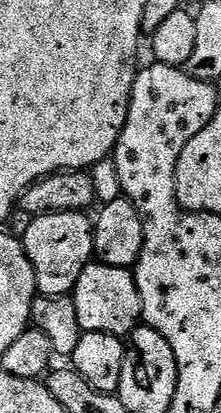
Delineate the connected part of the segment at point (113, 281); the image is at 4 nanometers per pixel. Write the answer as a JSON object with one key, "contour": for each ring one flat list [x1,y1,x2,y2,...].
{"contour":[[91,261,84,273,80,273,80,281,76,281,72,298,83,331,126,337,142,323,142,302,133,270]]}

